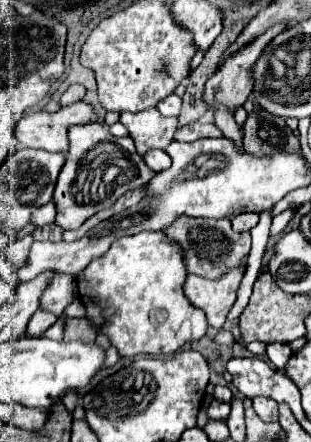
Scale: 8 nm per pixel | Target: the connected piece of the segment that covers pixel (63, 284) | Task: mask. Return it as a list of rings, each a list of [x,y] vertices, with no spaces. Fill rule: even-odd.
[[[54,271],[54,277],[50,279],[48,287],[44,289],[44,295],[40,297],[40,309],[60,317],[74,299],[76,299],[76,277]]]

